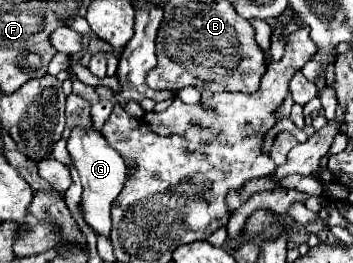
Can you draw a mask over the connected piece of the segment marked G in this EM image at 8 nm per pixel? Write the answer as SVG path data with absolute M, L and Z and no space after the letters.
M94 127L72 129L66 143L68 143L72 163L78 169L80 181L84 187L84 193L82 193L84 219L96 233L108 237L110 235L110 205L124 187L126 165L124 165L122 157L118 157L118 151L114 151L110 147L110 143L104 139L104 135Z

